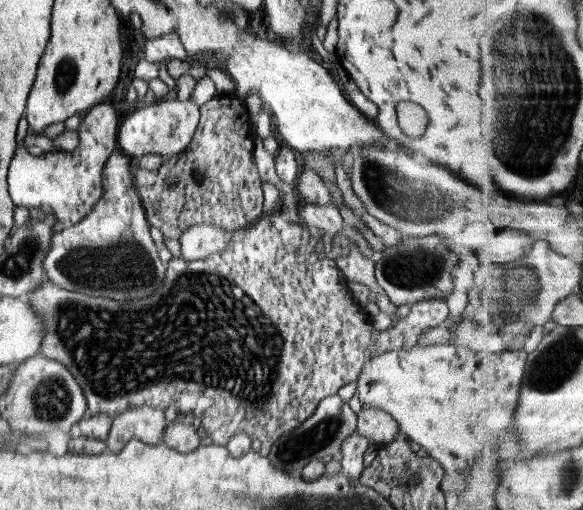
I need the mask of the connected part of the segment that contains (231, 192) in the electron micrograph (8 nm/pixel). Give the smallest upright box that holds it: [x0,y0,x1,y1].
[133,95,263,240]

